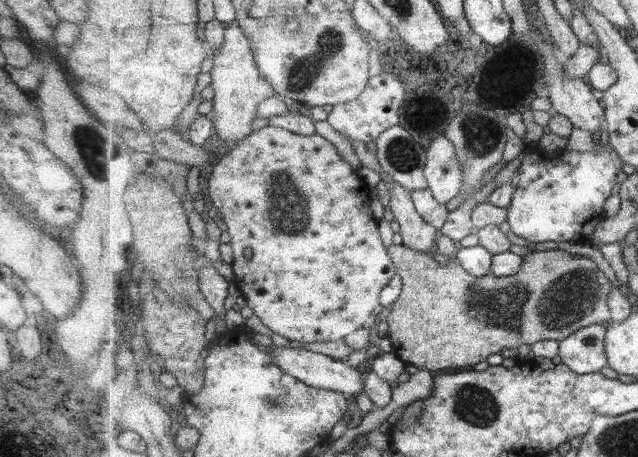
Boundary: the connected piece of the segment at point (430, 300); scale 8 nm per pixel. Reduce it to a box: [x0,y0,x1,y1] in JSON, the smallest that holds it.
[385,244,613,371]

